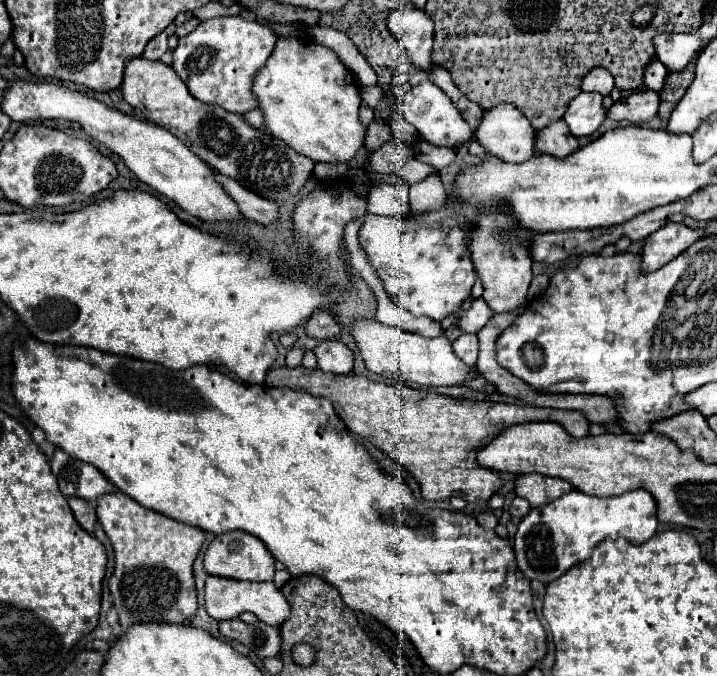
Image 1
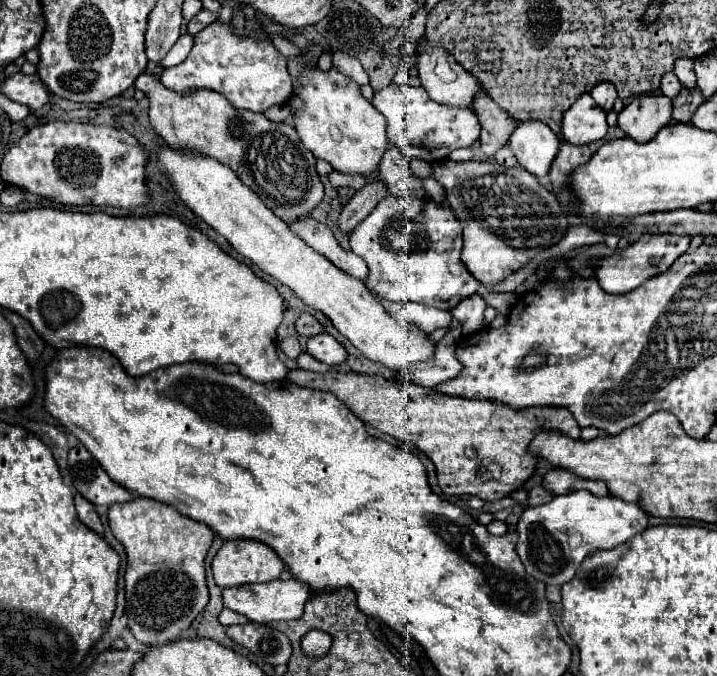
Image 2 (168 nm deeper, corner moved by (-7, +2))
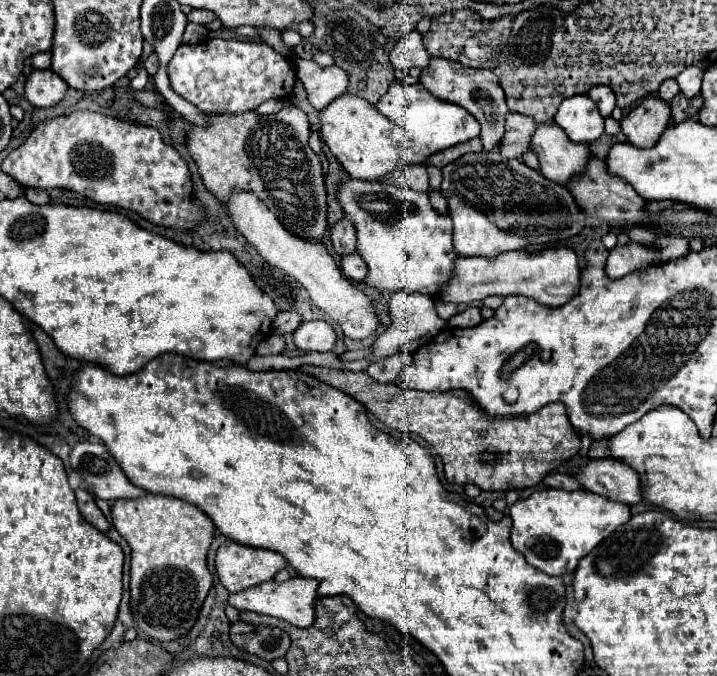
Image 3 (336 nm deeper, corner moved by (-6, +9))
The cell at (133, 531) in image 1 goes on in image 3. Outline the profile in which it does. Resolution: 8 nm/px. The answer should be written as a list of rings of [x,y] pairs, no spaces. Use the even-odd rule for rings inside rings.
[[[153,493],[133,501],[115,501],[111,517],[115,529],[131,547],[131,613],[137,627],[155,641],[179,639],[193,627],[213,585],[205,555],[215,525],[195,505]]]

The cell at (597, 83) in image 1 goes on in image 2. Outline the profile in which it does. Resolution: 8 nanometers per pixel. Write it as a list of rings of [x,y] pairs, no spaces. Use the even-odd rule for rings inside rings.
[[[600,82],[598,86],[594,86],[594,90],[590,92],[590,96],[596,100],[596,104],[604,110],[604,112],[610,112],[612,110],[612,104],[616,100],[616,90],[610,82]]]

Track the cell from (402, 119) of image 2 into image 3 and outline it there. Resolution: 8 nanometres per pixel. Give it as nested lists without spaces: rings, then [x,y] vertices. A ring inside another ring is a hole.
[[[393,81],[389,85],[389,91],[377,101],[375,107],[379,113],[383,113],[387,119],[391,119],[393,123],[397,123],[407,131],[407,137],[411,141],[411,153],[403,157],[403,161],[407,163],[423,163],[431,155],[451,145],[465,143],[473,137],[479,137],[481,131],[481,125],[477,123],[477,119],[473,119],[473,115],[469,115],[469,111],[457,107],[455,103],[445,103],[429,95],[429,91],[425,91],[421,83],[403,85],[401,81]]]

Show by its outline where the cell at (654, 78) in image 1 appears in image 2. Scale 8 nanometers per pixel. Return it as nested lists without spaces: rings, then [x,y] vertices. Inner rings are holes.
[[[670,72],[670,74],[666,74],[666,76],[662,78],[660,90],[662,90],[662,94],[664,94],[664,96],[674,98],[674,96],[680,92],[680,88],[682,88],[682,84],[678,82],[678,78],[676,78],[672,72]]]

